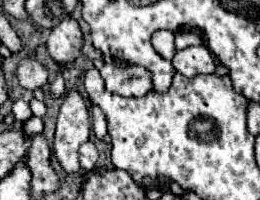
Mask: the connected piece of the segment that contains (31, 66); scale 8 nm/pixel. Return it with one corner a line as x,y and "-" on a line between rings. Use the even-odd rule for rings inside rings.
25,56
17,66
17,78
23,88
29,88
29,90
43,88
47,84
47,70
35,58

